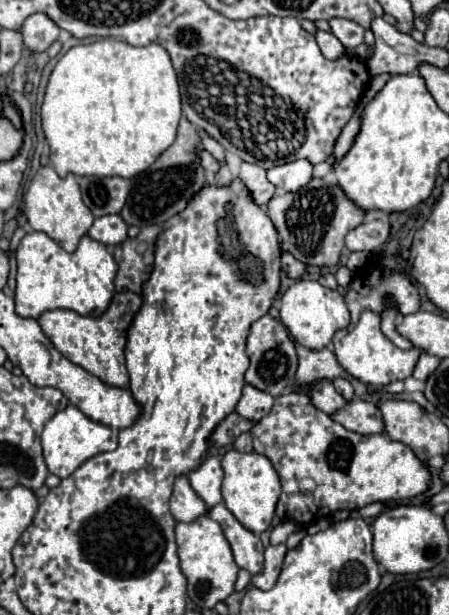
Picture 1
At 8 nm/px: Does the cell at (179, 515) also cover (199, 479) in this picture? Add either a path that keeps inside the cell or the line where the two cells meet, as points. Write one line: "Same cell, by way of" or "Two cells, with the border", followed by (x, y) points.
Two cells, with the border (187, 477), (190, 486), (194, 489), (194, 492), (196, 492), (196, 494), (205, 502), (205, 505), (209, 509)

